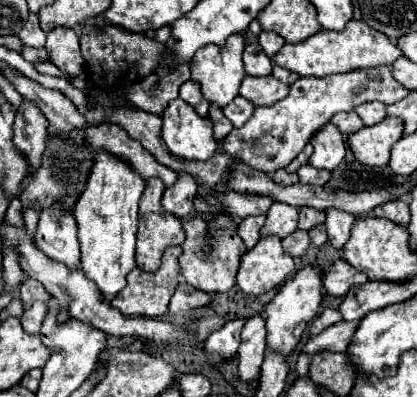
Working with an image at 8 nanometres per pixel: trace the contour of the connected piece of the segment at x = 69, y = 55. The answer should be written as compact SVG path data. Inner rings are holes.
M55 28L47 34L45 44L51 62L65 72L67 76L75 76L83 72L83 58L79 52L79 38L71 28Z

